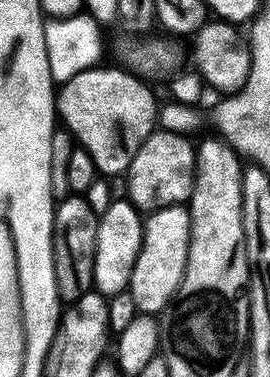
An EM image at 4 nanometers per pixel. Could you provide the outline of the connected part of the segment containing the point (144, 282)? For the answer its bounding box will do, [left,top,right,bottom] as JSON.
[128,204,189,313]

